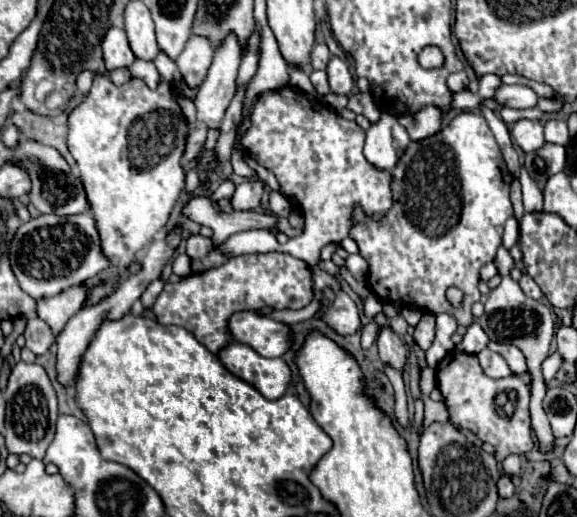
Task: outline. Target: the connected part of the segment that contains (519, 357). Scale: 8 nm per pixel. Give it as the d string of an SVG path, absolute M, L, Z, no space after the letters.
M490 342L488 348L494 352L500 352L506 358L506 362L514 374L528 374L526 358L524 358L520 348L514 348L512 344L494 344L494 342Z

